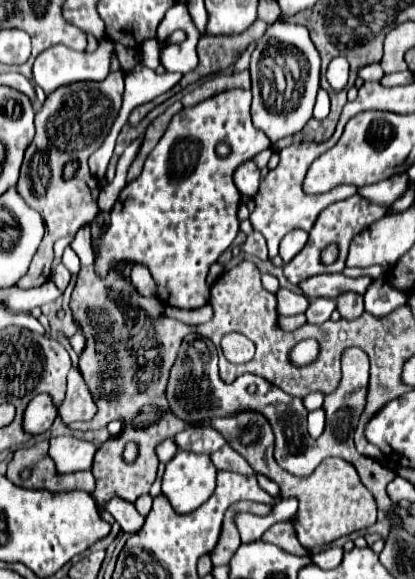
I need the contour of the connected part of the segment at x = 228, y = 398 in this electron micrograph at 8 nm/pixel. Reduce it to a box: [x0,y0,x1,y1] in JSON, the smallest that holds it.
[167,334,395,506]

